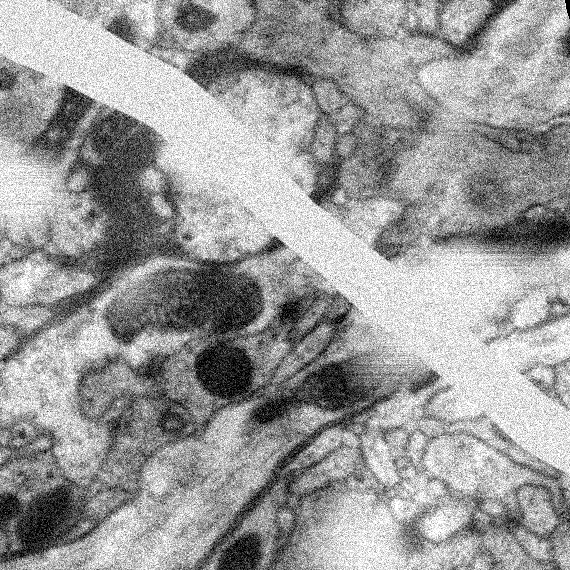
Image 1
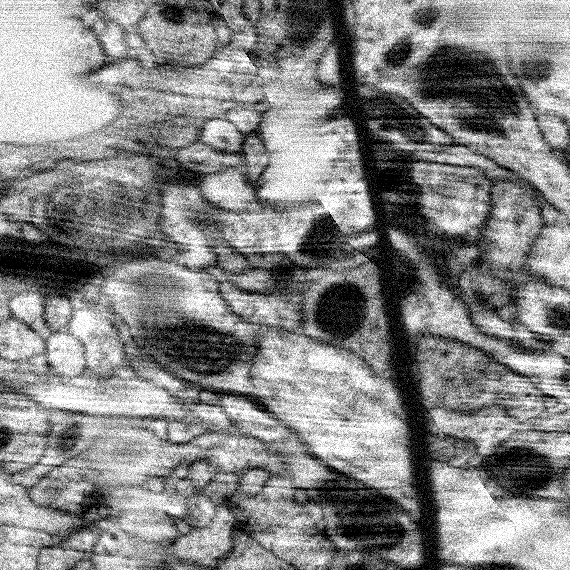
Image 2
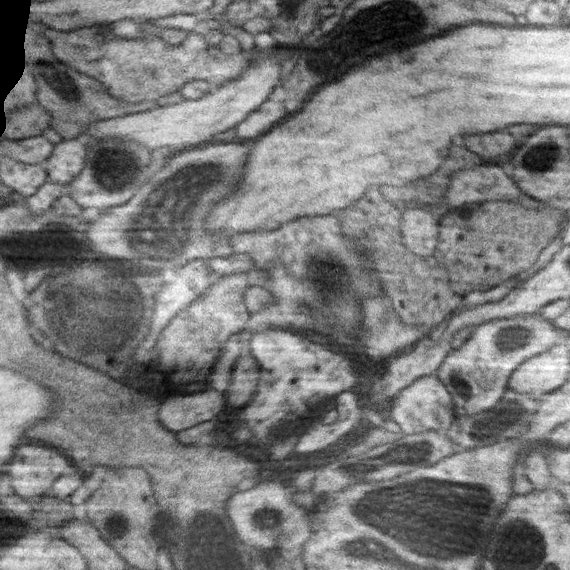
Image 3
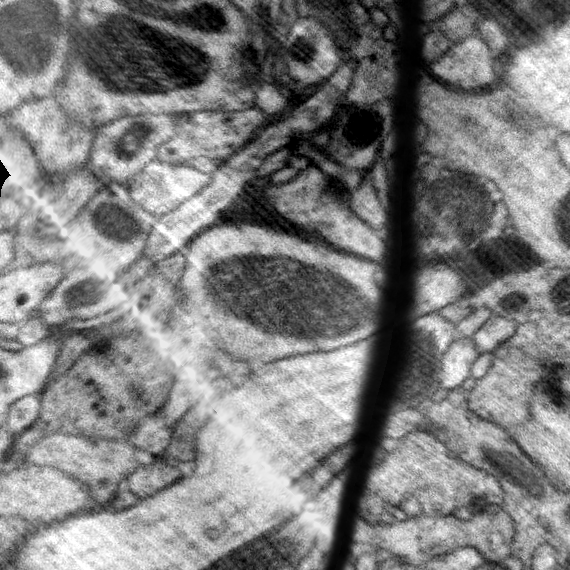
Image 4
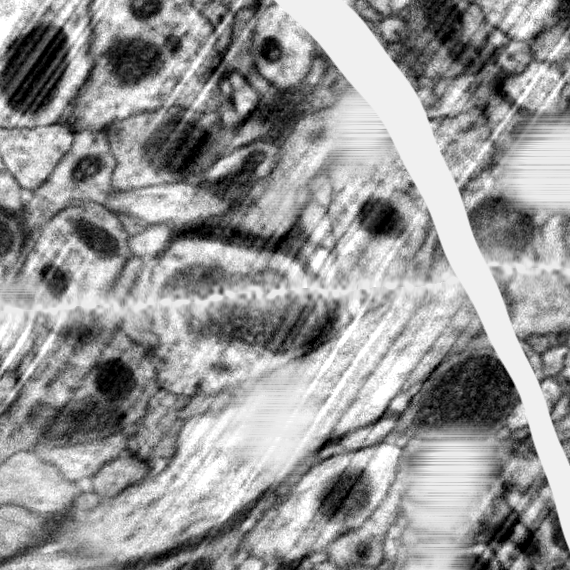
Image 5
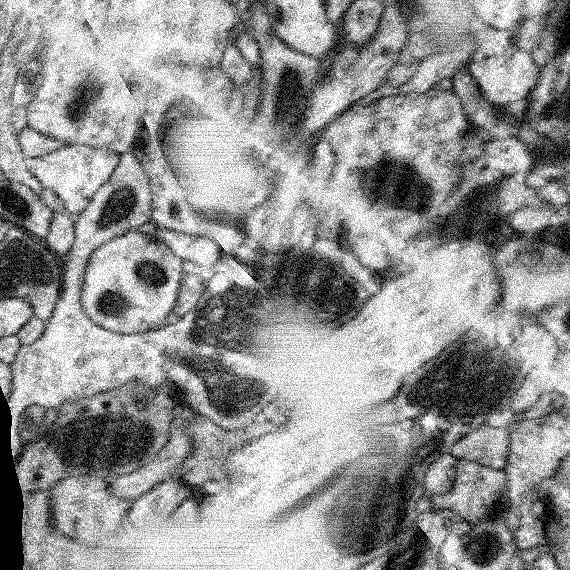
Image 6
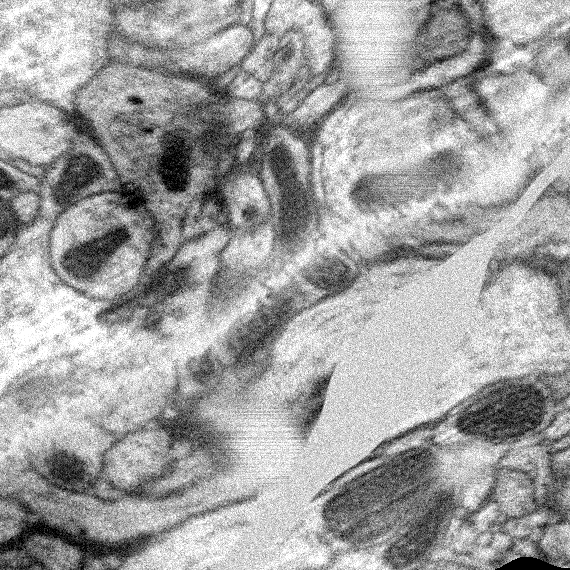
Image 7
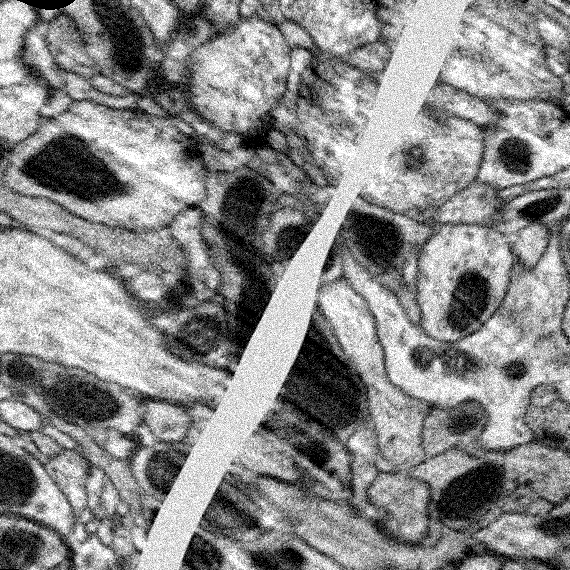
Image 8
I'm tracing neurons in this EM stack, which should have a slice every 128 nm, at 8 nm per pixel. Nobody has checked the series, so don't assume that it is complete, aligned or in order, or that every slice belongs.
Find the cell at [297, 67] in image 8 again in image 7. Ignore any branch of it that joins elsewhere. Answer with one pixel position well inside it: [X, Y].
[243, 86]

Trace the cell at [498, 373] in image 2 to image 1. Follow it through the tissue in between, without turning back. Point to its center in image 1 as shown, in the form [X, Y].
[100, 390]

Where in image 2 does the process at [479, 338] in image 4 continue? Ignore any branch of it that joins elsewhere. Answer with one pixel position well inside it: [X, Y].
[13, 341]

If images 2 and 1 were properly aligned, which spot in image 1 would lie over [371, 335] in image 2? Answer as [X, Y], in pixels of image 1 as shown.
[206, 390]

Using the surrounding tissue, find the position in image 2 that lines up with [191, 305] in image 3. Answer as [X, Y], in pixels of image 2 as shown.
[187, 230]

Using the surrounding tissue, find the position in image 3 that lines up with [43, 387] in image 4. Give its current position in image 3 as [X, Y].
[551, 251]

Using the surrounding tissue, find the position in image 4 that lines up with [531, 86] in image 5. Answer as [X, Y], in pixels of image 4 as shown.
[469, 72]

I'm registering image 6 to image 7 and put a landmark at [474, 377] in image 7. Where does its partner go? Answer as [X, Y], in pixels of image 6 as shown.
[434, 341]

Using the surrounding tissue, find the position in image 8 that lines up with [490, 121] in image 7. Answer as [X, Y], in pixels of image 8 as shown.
[39, 115]

